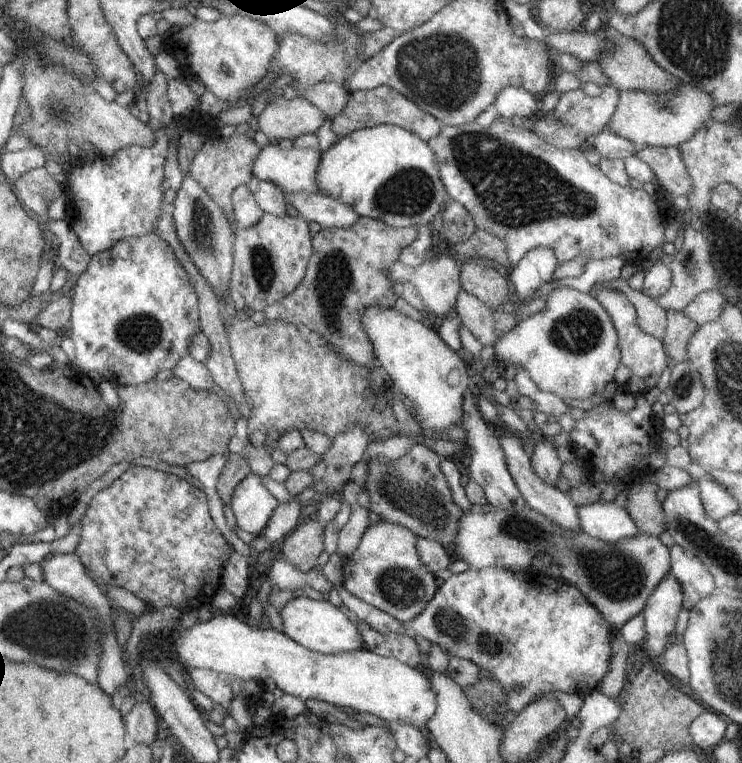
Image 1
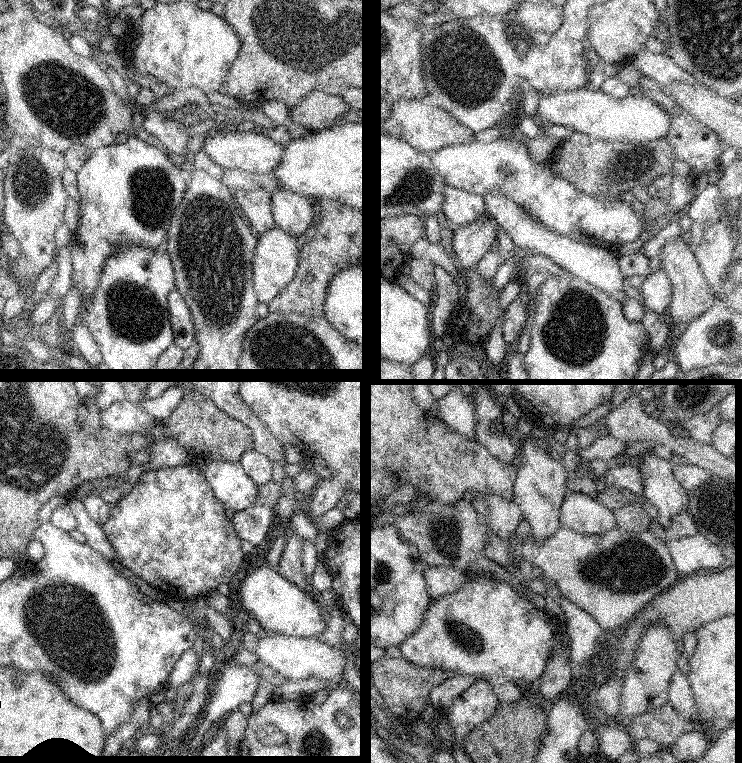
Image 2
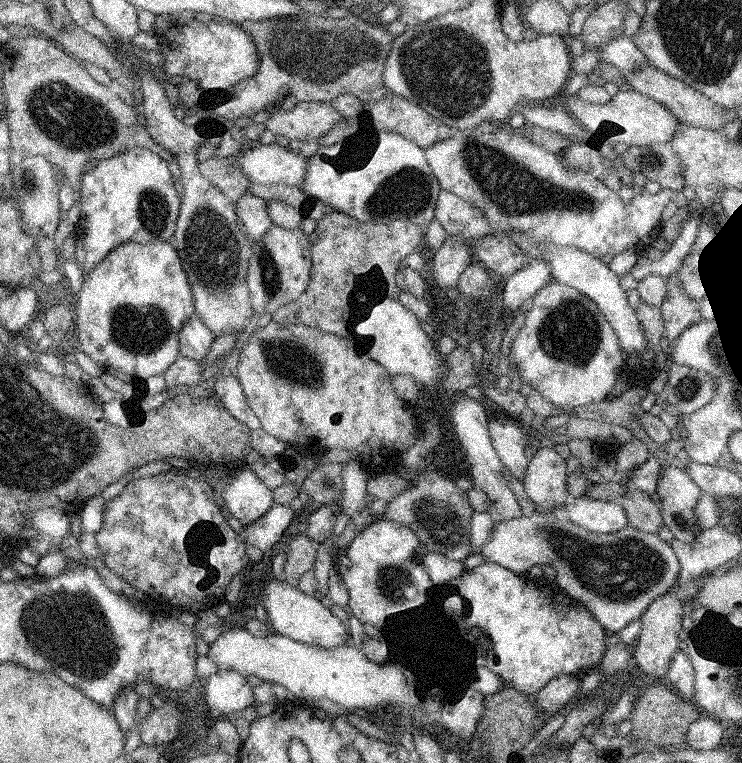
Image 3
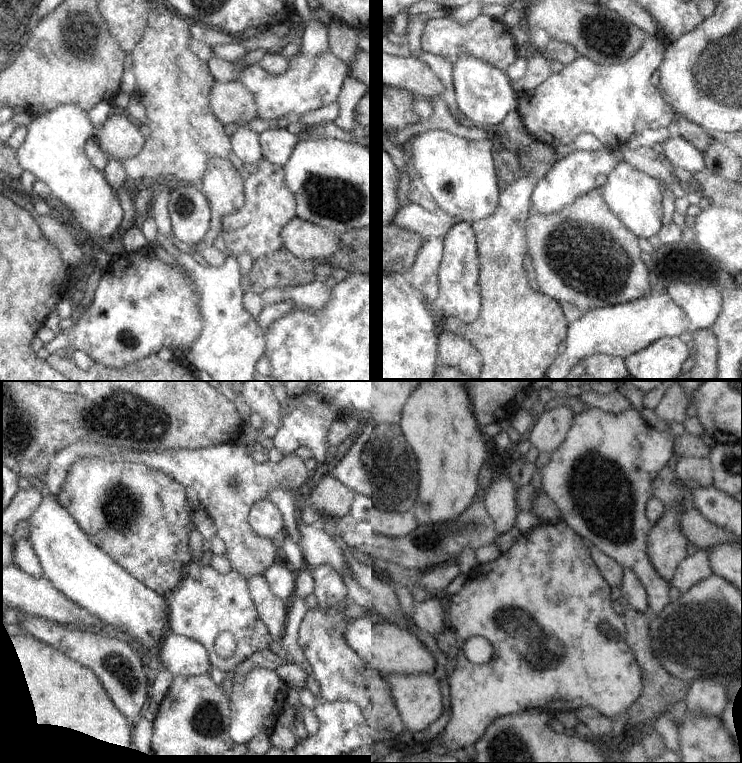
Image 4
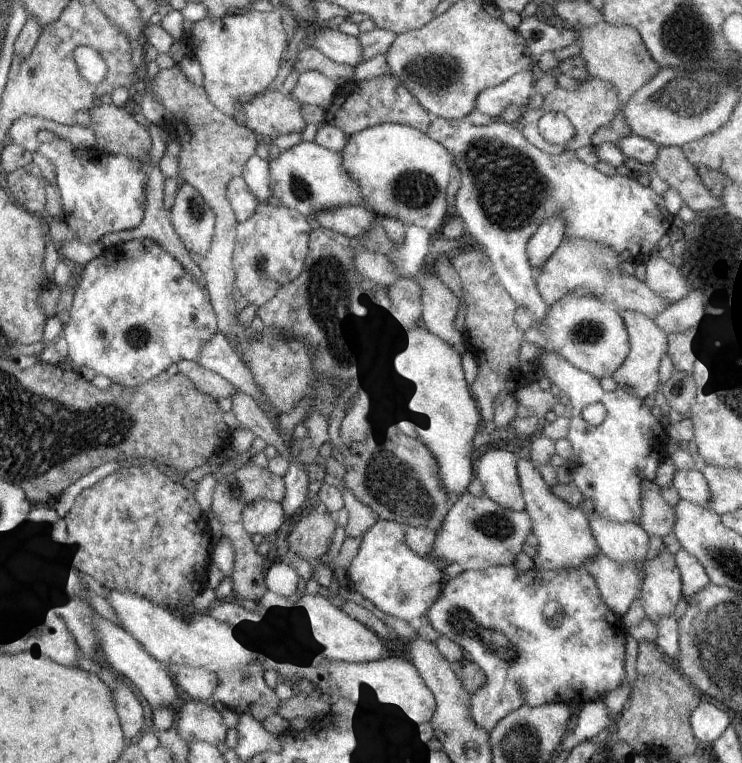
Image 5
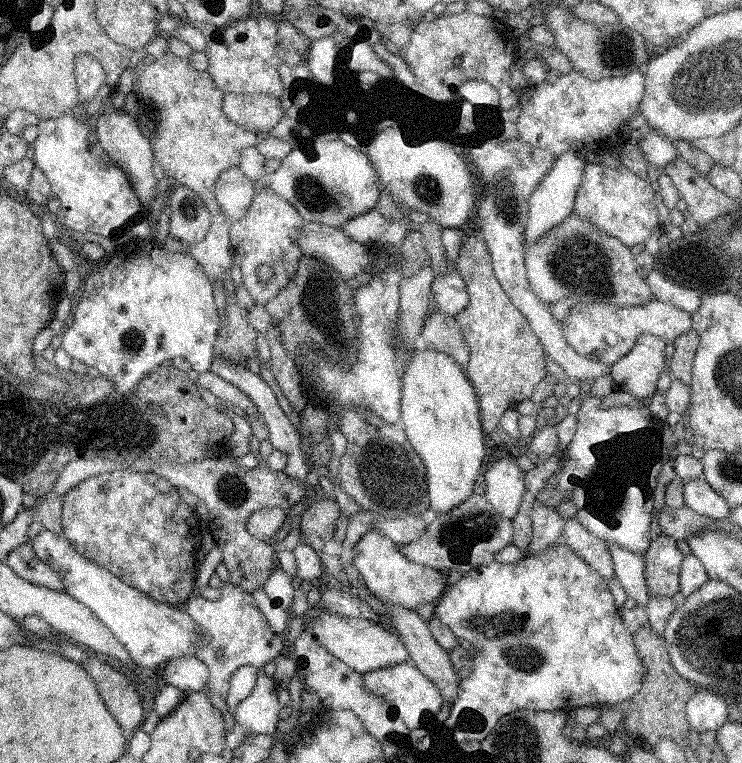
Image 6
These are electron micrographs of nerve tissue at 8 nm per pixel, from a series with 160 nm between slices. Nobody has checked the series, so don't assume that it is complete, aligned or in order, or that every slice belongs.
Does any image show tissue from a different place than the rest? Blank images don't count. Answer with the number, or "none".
none

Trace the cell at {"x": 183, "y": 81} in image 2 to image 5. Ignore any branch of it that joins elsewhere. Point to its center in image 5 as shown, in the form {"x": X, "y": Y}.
{"x": 240, "y": 55}

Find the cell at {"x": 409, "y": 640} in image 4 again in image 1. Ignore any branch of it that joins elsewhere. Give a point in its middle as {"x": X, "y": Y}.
{"x": 317, "y": 626}

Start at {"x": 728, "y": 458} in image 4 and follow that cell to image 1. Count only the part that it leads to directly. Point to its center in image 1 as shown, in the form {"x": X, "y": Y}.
{"x": 718, "y": 503}

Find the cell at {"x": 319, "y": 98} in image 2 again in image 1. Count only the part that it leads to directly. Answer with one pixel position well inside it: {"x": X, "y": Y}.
{"x": 291, "y": 119}

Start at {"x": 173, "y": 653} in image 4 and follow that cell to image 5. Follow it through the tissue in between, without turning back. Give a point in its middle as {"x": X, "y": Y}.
{"x": 199, "y": 685}

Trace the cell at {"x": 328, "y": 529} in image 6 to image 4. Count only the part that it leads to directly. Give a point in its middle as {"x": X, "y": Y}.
{"x": 333, "y": 498}

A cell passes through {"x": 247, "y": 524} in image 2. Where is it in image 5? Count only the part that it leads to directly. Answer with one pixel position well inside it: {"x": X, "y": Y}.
{"x": 296, "y": 479}

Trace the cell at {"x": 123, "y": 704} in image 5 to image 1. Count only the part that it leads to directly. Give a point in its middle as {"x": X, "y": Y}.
{"x": 143, "y": 722}

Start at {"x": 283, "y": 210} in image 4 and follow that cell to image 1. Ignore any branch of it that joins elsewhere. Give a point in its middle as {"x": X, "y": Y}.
{"x": 271, "y": 260}

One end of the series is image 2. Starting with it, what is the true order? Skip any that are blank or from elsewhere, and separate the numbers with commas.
2, 3, 1, 5, 6, 4

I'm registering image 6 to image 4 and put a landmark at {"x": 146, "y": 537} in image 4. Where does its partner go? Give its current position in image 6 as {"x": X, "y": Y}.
{"x": 143, "y": 546}

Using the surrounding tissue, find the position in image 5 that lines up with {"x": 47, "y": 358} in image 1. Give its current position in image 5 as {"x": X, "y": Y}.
{"x": 47, "y": 358}

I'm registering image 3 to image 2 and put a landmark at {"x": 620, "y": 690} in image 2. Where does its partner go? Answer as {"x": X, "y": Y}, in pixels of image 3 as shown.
{"x": 627, "y": 687}

